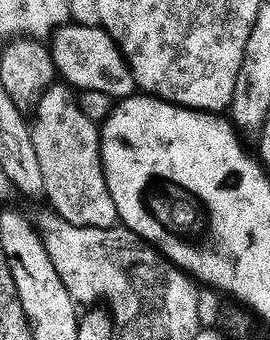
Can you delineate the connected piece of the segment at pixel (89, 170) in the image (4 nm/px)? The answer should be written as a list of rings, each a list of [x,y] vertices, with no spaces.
[[[55,82],[51,87],[47,88],[43,92],[43,96],[39,100],[39,104],[35,106],[33,111],[33,117],[30,121],[30,131],[31,131],[31,140],[33,142],[33,147],[37,152],[37,159],[40,163],[41,168],[41,177],[44,178],[44,190],[43,196],[45,200],[48,200],[50,211],[58,213],[66,222],[71,222],[77,226],[83,227],[113,227],[117,224],[117,217],[115,214],[115,207],[113,206],[113,198],[109,194],[109,186],[105,182],[105,174],[103,173],[103,163],[101,162],[101,154],[99,153],[99,130],[97,124],[91,121],[89,118],[82,113],[82,108],[79,105],[76,93],[72,91],[67,84],[63,82]]]

